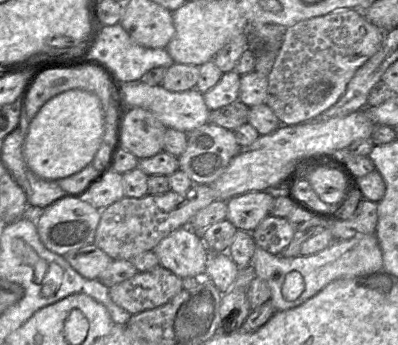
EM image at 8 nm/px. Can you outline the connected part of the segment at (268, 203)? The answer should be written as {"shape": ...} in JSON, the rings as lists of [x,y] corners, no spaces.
{"shape":[[[265,191],[247,192],[227,201],[227,215],[237,229],[252,233],[273,207],[274,197]]]}

